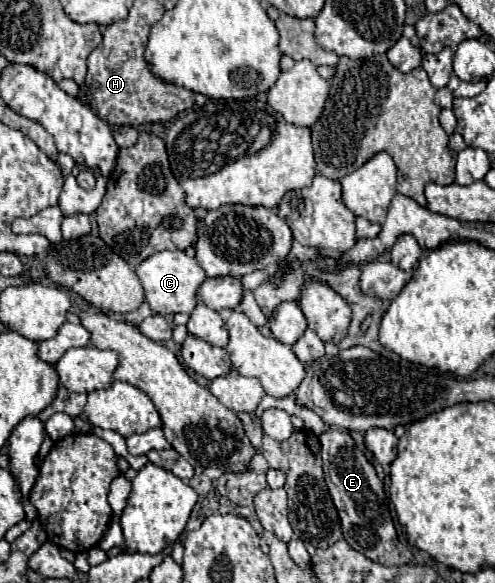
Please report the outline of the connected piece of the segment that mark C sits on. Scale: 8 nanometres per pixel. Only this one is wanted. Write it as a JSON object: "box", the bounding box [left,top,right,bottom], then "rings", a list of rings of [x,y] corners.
{"box":[136,251,206,315],"rings":[[[158,251],[136,267],[136,275],[144,287],[144,295],[150,303],[150,309],[158,315],[192,313],[198,303],[198,285],[202,285],[202,281],[206,279],[206,273],[196,263],[196,259],[188,257],[184,251]]]}

